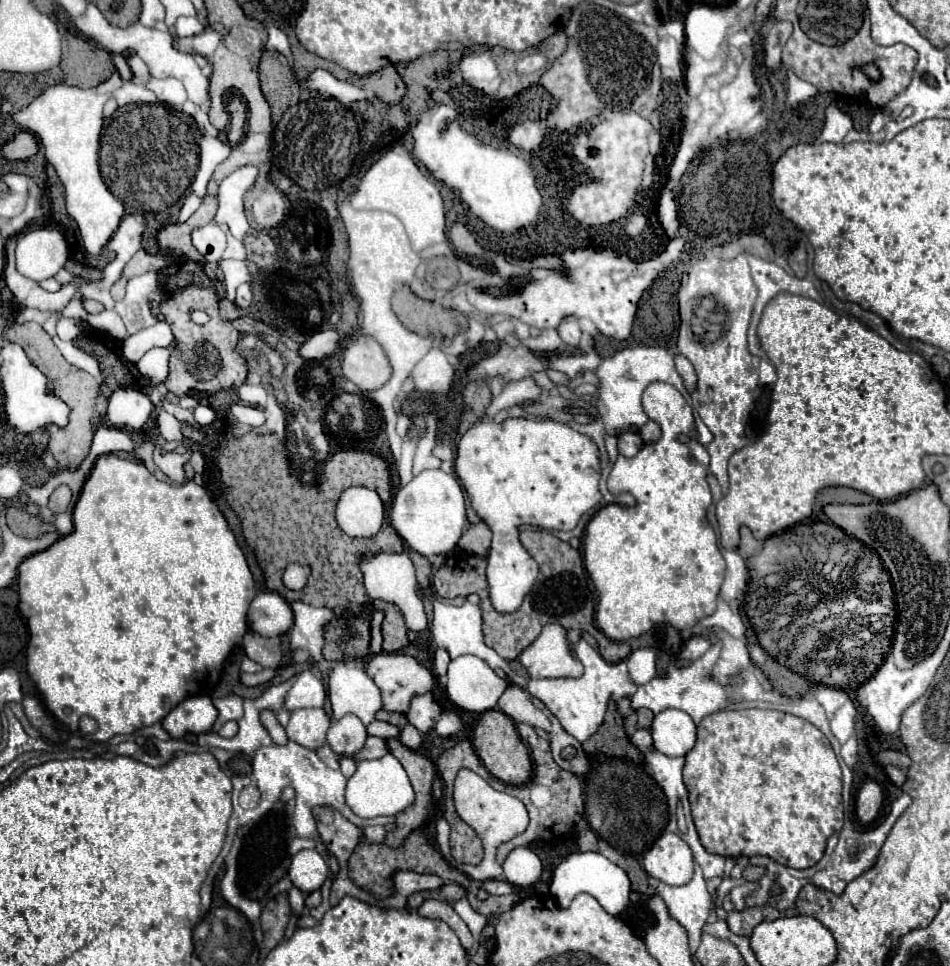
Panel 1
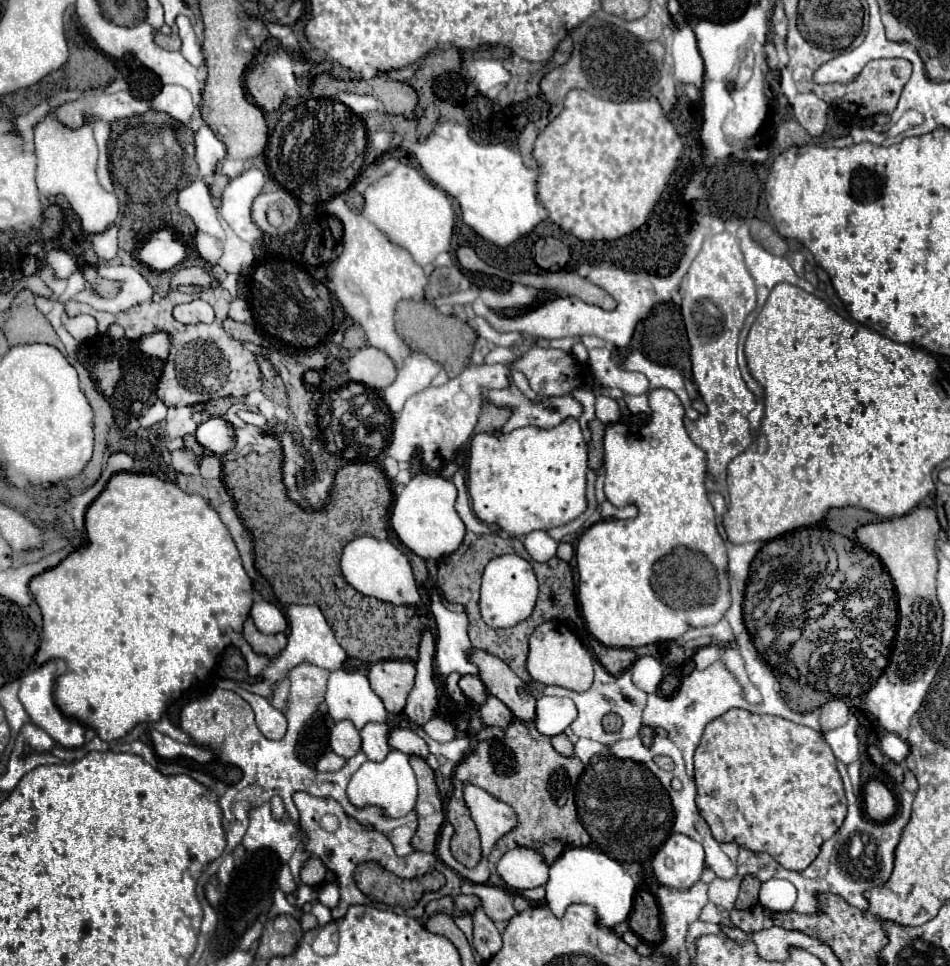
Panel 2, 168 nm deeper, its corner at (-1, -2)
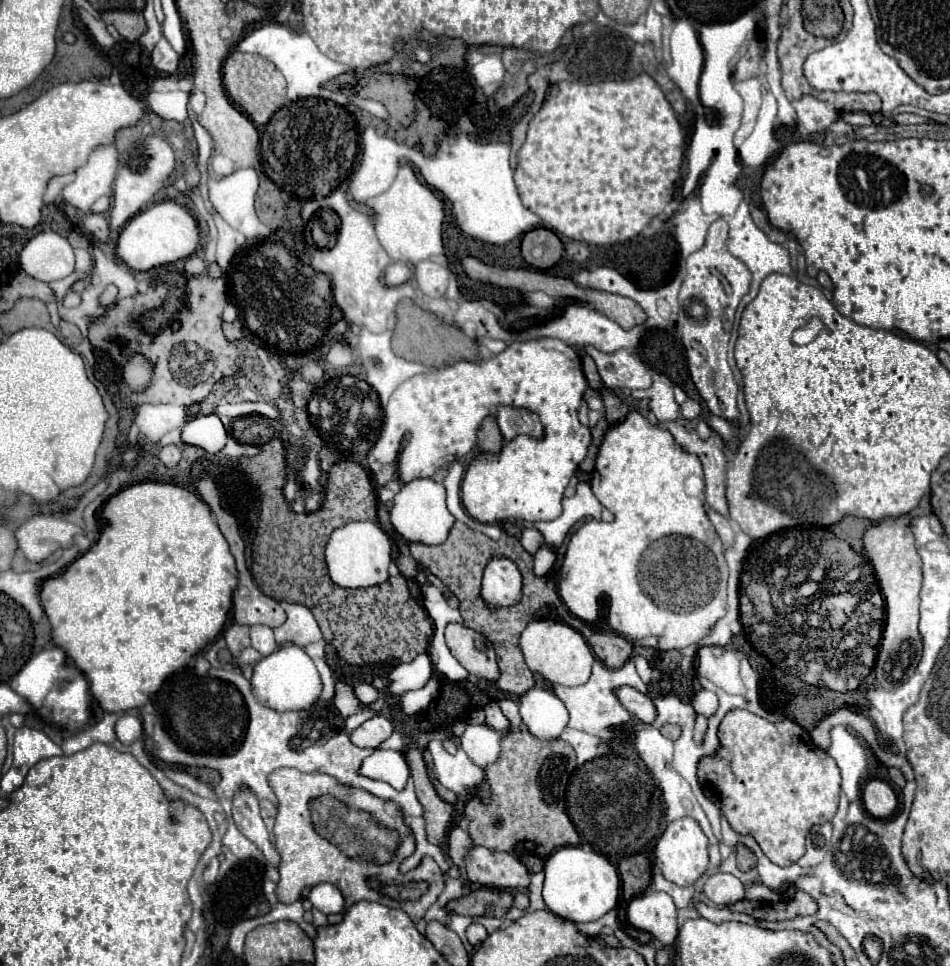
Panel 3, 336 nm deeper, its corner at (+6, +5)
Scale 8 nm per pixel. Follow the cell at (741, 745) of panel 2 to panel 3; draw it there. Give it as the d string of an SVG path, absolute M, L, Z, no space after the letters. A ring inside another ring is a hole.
M731 710L731 712L723 718L723 722L721 722L721 726L719 726L719 740L721 740L721 748L717 750L717 754L715 754L713 758L703 758L703 760L699 762L699 772L697 772L697 776L699 776L699 782L701 782L701 786L703 786L703 792L707 794L709 800L713 800L713 802L721 808L723 816L729 820L729 824L731 824L731 828L733 828L735 832L739 832L739 834L749 834L749 836L753 836L753 838L757 840L757 844L761 846L761 850L767 854L767 858L769 858L773 864L777 864L777 866L791 866L793 862L797 862L797 860L805 854L805 838L807 838L809 830L811 830L815 824L825 824L825 822L829 822L829 820L833 818L833 814L837 812L839 792L841 792L841 776L839 776L839 768L837 768L835 760L833 760L825 750L819 750L819 748L812 743L808 732L801 730L801 726L797 726L795 722L791 722L791 720L781 720L781 722L771 724L771 722L767 722L765 718L759 718L759 716L755 716L755 714L747 712L747 710Z

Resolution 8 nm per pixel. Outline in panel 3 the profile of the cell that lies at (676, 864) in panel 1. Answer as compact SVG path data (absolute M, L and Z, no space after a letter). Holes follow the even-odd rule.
M683 816L679 820L673 820L667 824L661 840L655 846L655 868L661 870L661 874L677 884L677 886L691 886L695 884L709 866L709 850L707 850L707 836L703 834L697 820L691 816Z

